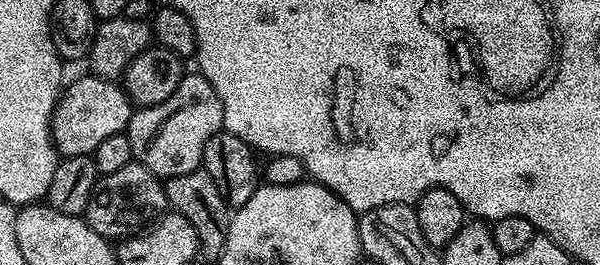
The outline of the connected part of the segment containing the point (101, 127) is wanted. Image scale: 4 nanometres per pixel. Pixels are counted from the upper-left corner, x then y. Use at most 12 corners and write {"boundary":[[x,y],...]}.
{"boundary":[[85,76],[57,99],[62,158],[93,155],[123,133],[132,103],[108,78]]}

